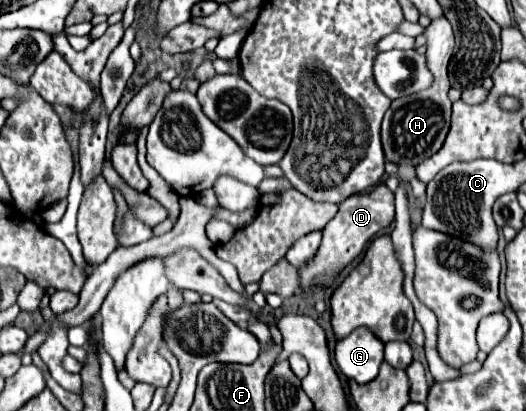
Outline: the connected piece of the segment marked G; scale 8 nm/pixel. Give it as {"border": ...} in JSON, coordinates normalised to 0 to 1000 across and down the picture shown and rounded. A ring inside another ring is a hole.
{"border":[[[696,796],[673,800],[639,835],[639,883],[662,922],[700,932],[719,917],[730,878],[730,835]]]}

